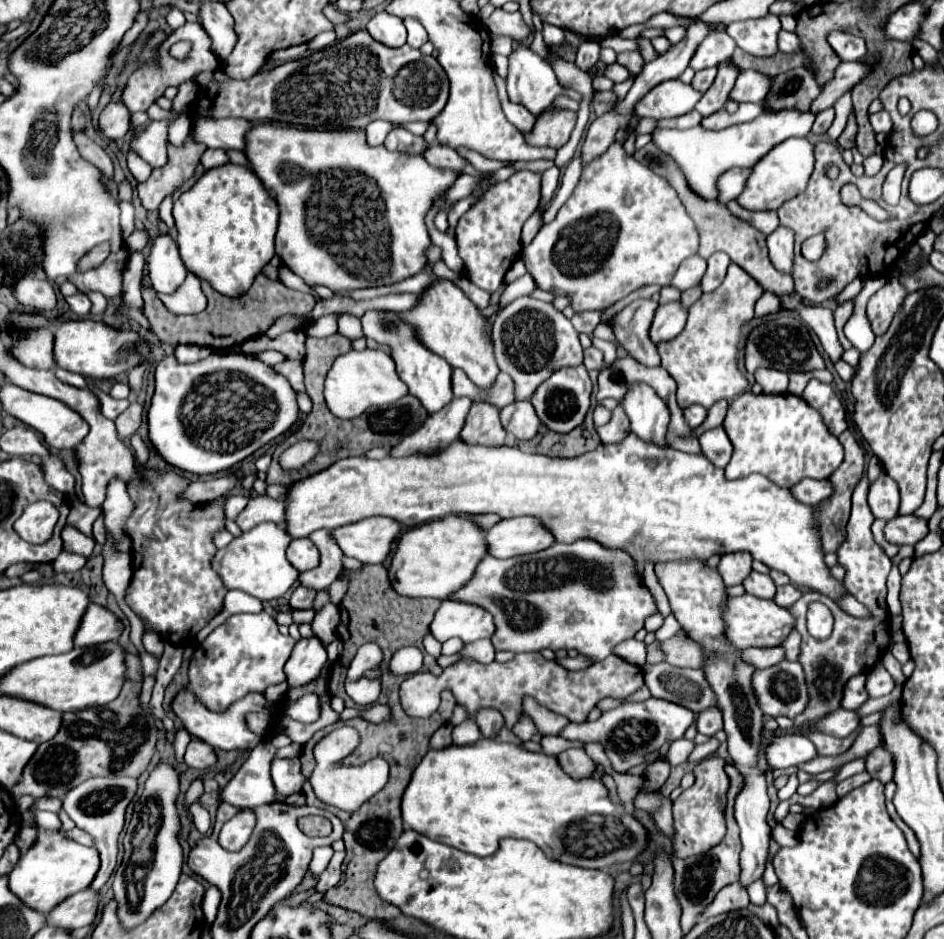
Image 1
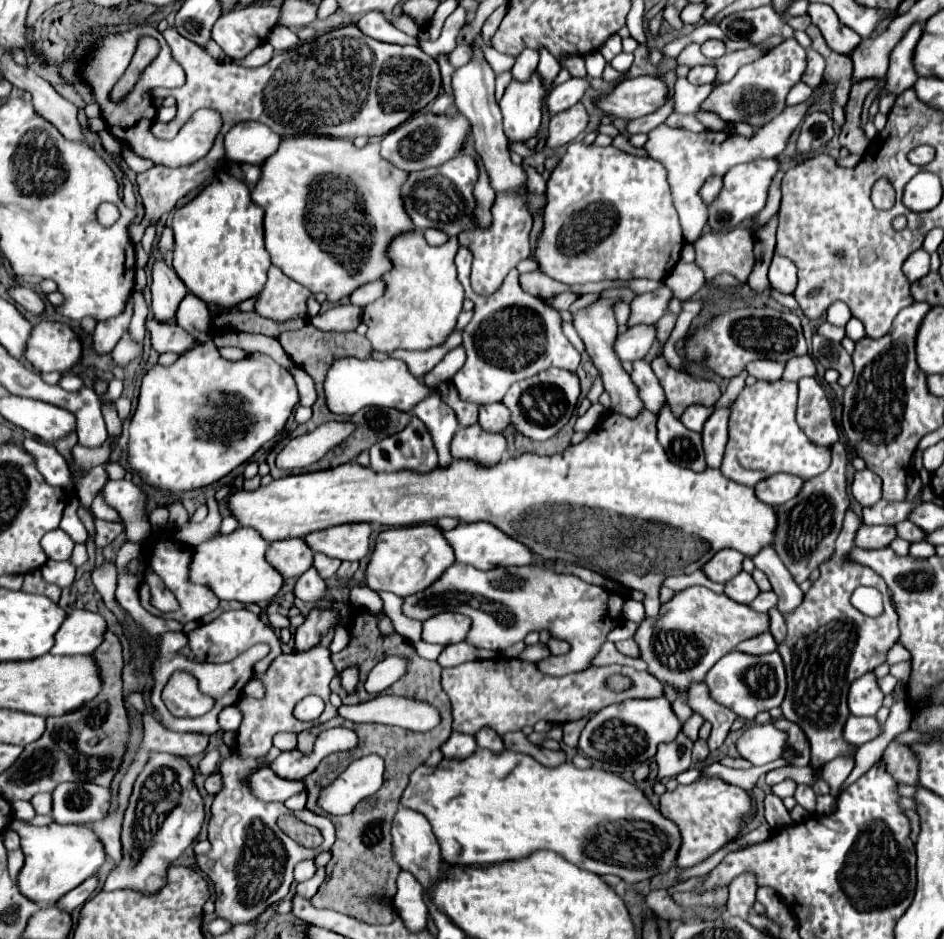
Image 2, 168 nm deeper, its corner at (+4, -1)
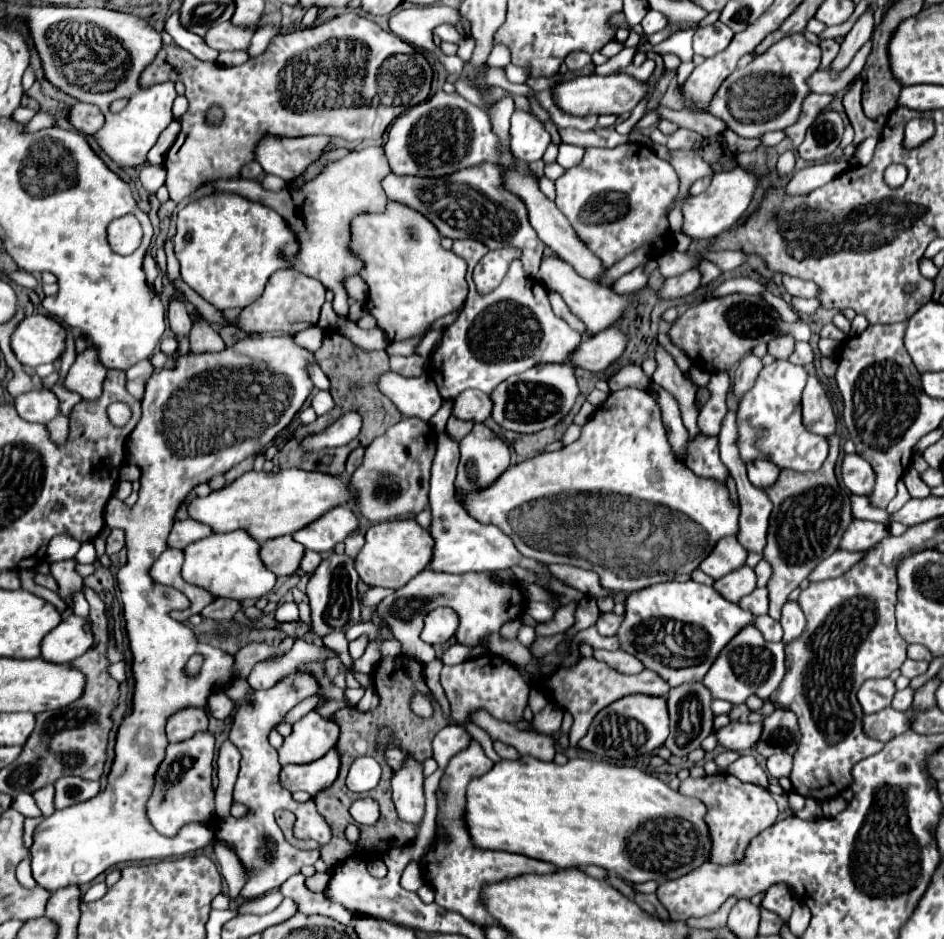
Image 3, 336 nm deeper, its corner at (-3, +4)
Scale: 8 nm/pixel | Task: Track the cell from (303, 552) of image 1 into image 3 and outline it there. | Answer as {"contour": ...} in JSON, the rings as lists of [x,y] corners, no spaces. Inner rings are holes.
{"contour":[[[291,535],[269,539],[261,547],[261,559],[265,567],[279,577],[297,573],[303,555],[305,555],[305,547],[293,541]]]}

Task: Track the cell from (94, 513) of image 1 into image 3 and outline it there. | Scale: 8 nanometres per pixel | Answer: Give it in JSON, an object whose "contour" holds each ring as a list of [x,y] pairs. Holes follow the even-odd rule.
{"contour":[[[65,559],[65,561],[51,563],[51,575],[59,583],[61,597],[69,605],[73,605],[71,603],[71,593],[79,591],[83,587],[83,577],[77,573],[77,559]]]}

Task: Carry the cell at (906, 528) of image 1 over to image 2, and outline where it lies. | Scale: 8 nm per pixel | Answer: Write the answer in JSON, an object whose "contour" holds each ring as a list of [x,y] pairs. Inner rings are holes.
{"contour":[[[862,524],[856,532],[854,544],[858,548],[886,548],[896,538],[896,530],[892,526],[866,526]]]}

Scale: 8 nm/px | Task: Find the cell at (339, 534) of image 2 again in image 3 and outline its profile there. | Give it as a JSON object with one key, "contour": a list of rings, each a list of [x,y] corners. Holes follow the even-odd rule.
{"contour":[[[335,507],[305,529],[293,533],[295,541],[317,553],[331,553],[337,543],[343,543],[353,529],[359,529],[359,519],[351,507]]]}

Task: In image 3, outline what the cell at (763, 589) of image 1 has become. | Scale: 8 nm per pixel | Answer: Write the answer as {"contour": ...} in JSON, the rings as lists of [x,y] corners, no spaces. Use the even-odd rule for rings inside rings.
{"contour":[[[747,565],[739,567],[737,571],[731,571],[729,575],[721,577],[715,581],[713,585],[725,599],[739,603],[741,597],[749,595],[755,587],[757,587],[757,579],[755,579],[755,571]]]}

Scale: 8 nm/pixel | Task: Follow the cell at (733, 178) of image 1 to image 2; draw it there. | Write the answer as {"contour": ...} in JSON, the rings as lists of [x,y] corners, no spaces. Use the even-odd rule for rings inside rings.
{"contour":[[[710,176],[704,184],[702,184],[702,188],[700,188],[700,198],[704,200],[704,202],[710,202],[710,198],[714,198],[714,194],[718,194],[718,190],[722,188],[722,178],[720,176]]]}

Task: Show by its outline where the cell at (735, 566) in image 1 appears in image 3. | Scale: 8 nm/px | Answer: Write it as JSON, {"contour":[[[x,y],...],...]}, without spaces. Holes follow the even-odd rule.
{"contour":[[[723,537],[715,545],[711,555],[699,565],[699,569],[711,575],[713,579],[721,579],[733,569],[743,567],[745,559],[747,559],[747,549],[737,541],[737,537]]]}

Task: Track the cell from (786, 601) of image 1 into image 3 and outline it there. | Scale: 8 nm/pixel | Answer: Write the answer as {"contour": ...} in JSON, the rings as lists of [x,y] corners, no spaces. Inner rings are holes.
{"contour":[[[755,589],[753,593],[745,595],[739,605],[747,611],[751,611],[753,615],[765,615],[769,609],[769,591],[767,589]]]}

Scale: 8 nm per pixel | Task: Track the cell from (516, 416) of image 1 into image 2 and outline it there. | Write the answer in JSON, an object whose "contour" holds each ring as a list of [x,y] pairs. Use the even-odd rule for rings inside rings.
{"contour":[[[500,402],[498,404],[484,404],[478,410],[478,424],[486,432],[502,432],[504,428],[510,426],[510,412]]]}

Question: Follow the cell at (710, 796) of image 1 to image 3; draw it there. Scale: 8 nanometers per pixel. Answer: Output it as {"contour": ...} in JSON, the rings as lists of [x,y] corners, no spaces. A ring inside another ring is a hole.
{"contour":[[[719,773],[701,779],[689,777],[681,781],[677,791],[681,795],[699,799],[707,807],[705,823],[709,825],[709,835],[711,835],[711,853],[709,853],[711,863],[729,865],[741,861],[749,841],[757,837],[757,833],[761,833],[763,829],[773,825],[777,819],[777,803],[773,801],[767,789],[743,783],[729,773]]]}

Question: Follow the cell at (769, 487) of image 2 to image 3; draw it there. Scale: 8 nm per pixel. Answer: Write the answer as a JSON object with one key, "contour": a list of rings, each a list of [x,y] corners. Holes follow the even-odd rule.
{"contour":[[[753,461],[747,465],[747,473],[749,481],[757,489],[769,489],[769,485],[773,485],[773,481],[777,481],[777,477],[781,475],[781,469],[777,469],[777,465],[773,465],[771,461]]]}

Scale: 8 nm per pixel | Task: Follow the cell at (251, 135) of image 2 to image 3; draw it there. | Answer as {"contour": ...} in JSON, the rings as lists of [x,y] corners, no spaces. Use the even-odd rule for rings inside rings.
{"contour":[[[265,135],[257,141],[253,155],[265,173],[279,175],[289,181],[297,177],[307,165],[315,163],[327,149],[329,137],[273,137]]]}

